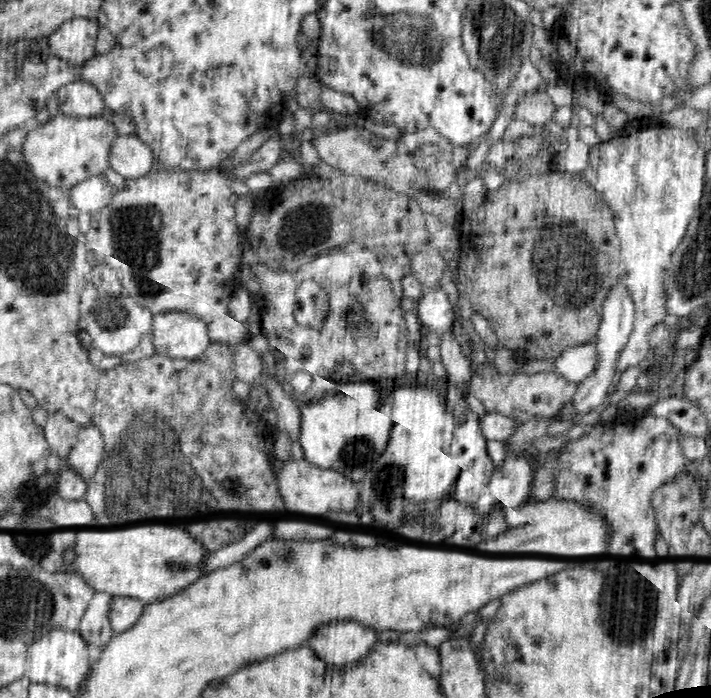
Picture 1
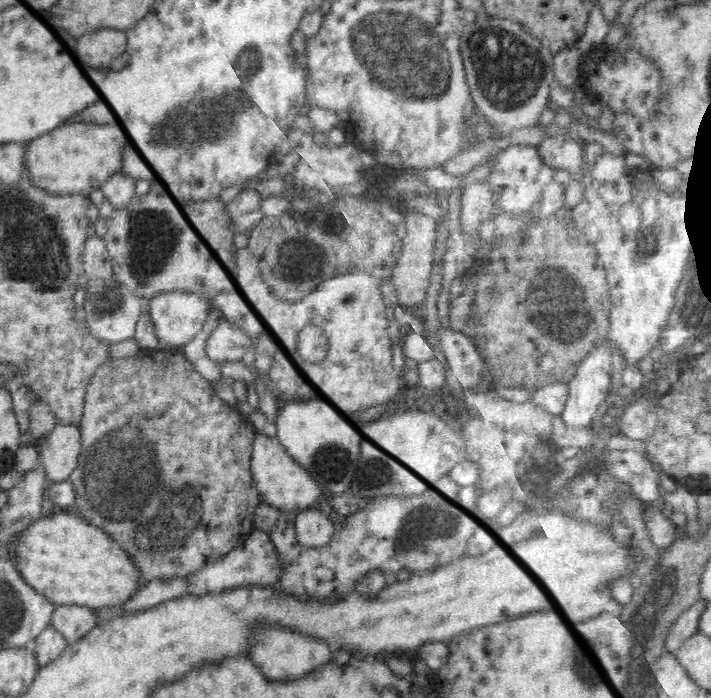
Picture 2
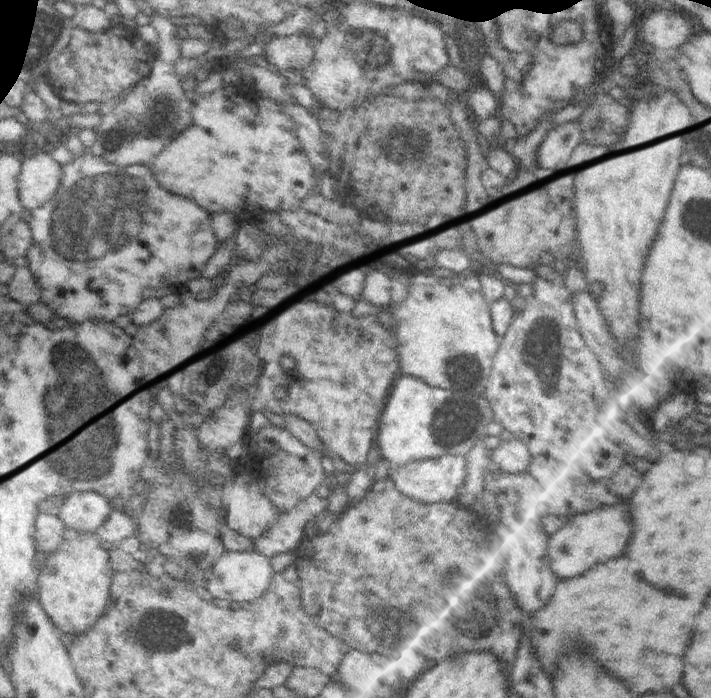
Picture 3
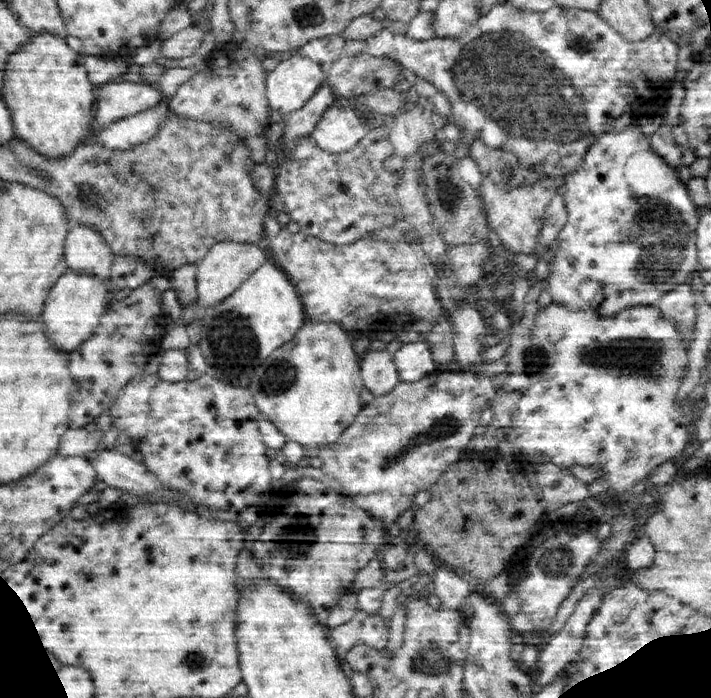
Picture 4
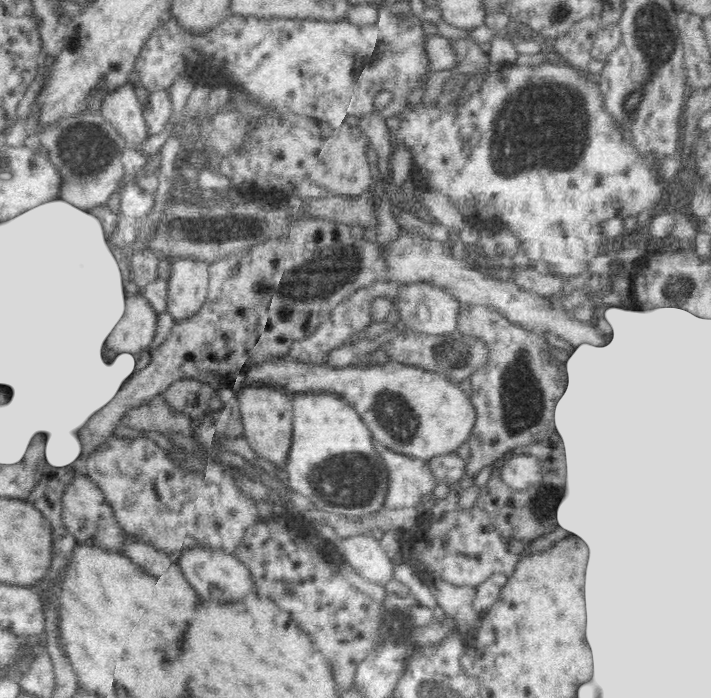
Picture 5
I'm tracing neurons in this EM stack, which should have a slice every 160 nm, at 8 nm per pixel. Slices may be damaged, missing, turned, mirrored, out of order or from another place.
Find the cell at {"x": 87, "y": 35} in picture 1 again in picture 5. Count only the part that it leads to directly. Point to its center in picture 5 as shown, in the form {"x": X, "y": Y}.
{"x": 201, "y": 0}

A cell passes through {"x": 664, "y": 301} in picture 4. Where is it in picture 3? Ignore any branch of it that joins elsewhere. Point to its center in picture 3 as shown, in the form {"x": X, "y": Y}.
{"x": 158, "y": 109}

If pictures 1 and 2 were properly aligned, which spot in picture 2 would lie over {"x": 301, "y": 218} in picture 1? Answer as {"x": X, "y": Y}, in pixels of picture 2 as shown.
{"x": 305, "y": 248}

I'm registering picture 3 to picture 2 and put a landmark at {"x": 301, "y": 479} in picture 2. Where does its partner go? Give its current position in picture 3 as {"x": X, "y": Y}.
{"x": 452, "y": 451}

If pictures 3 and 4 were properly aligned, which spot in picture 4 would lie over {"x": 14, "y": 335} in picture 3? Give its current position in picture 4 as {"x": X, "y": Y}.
{"x": 638, "y": 109}

